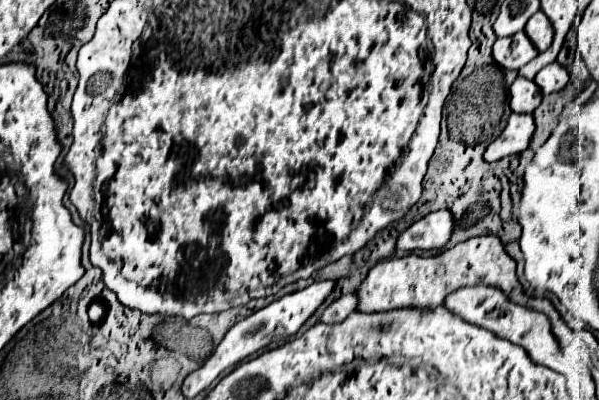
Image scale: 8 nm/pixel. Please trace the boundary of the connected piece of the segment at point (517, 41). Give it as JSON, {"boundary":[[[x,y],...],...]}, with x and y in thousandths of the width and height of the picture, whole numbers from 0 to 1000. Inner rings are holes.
{"boundary":[[[863,80],[846,95],[830,95],[830,105],[823,110],[823,145],[840,170],[866,175],[890,140],[896,140],[896,125],[890,120],[890,110],[876,80]]]}

